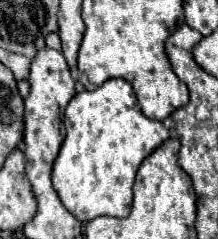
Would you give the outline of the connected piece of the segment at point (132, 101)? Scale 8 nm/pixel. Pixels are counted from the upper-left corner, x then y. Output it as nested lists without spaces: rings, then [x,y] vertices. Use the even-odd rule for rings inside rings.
[[[122,78],[106,80],[96,90],[78,92],[64,112],[64,128],[66,138],[52,172],[52,184],[64,208],[80,222],[90,222],[98,216],[128,216],[132,208],[132,186],[136,172],[144,158],[148,158],[164,140],[170,138],[170,130],[160,120],[150,120],[142,114],[132,86]]]

